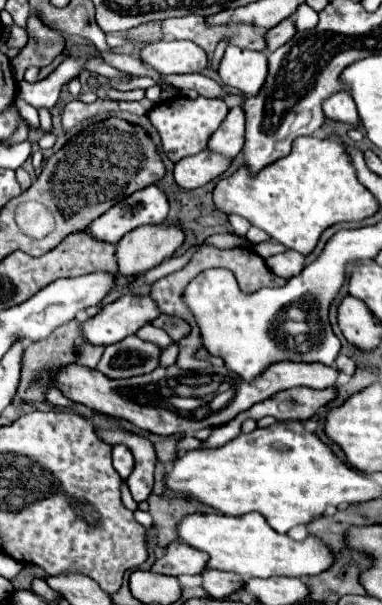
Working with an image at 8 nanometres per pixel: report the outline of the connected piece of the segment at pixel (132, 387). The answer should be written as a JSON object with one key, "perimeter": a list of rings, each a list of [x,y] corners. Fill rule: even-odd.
{"perimeter":[[[283,360],[271,364],[261,376],[251,382],[239,380],[237,374],[229,372],[225,366],[207,366],[203,370],[183,370],[177,366],[161,366],[149,374],[133,376],[127,380],[111,380],[105,374],[73,364],[61,370],[55,376],[55,388],[59,388],[73,402],[85,404],[87,408],[127,420],[145,432],[153,432],[159,436],[171,434],[193,434],[201,428],[217,428],[233,420],[239,412],[245,412],[257,402],[271,398],[281,390],[289,390],[295,386],[307,386],[315,390],[323,390],[335,386],[339,378],[339,370],[325,364],[305,364]]]}

